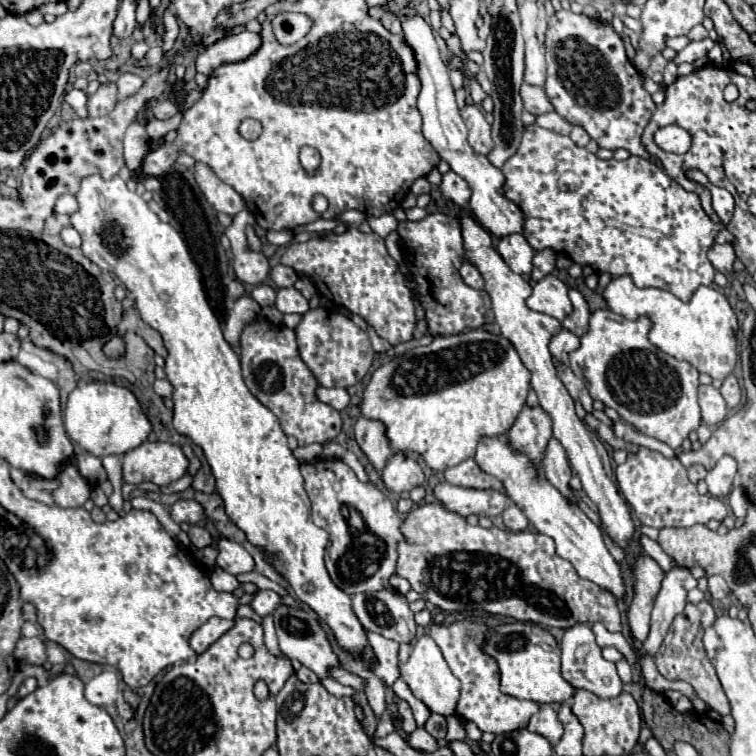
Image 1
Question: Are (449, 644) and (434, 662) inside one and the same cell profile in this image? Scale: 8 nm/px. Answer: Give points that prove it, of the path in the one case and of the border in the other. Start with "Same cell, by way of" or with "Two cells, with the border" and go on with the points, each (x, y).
Two cells, with the border (426, 632), (435, 640), (439, 649), (443, 652), (443, 657), (445, 657), (445, 661), (449, 664), (453, 675), (459, 679), (460, 693)

